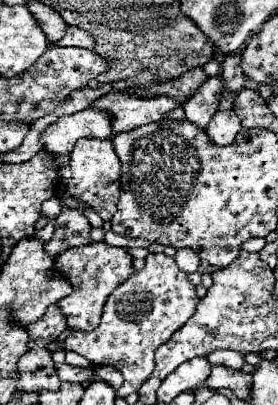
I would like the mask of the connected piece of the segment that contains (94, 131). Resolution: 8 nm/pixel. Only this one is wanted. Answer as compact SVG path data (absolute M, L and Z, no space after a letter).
M86 108L78 114L60 118L44 134L44 150L52 154L70 154L76 140L80 138L108 140L112 138L112 122L114 116L110 112L94 108Z

